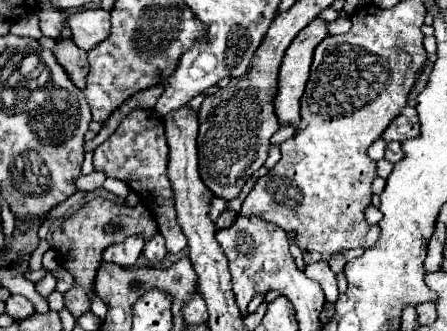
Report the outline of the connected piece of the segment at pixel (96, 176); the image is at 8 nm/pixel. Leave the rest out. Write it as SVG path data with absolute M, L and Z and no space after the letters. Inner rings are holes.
M92 172L88 176L80 176L78 178L78 190L86 190L86 192L91 192L96 190L96 188L102 187L106 180L106 176L102 172Z

